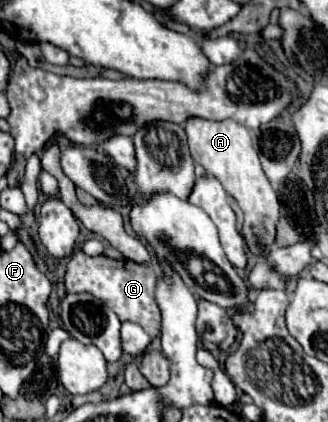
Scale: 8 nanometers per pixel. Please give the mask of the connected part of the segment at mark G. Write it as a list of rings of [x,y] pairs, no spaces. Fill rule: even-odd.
[[[78,251],[68,263],[64,283],[68,293],[90,293],[102,299],[118,315],[120,321],[138,323],[150,337],[158,337],[161,313],[155,301],[155,290],[159,272],[159,265],[154,261],[138,265],[126,259],[108,259],[104,255],[88,257]]]

